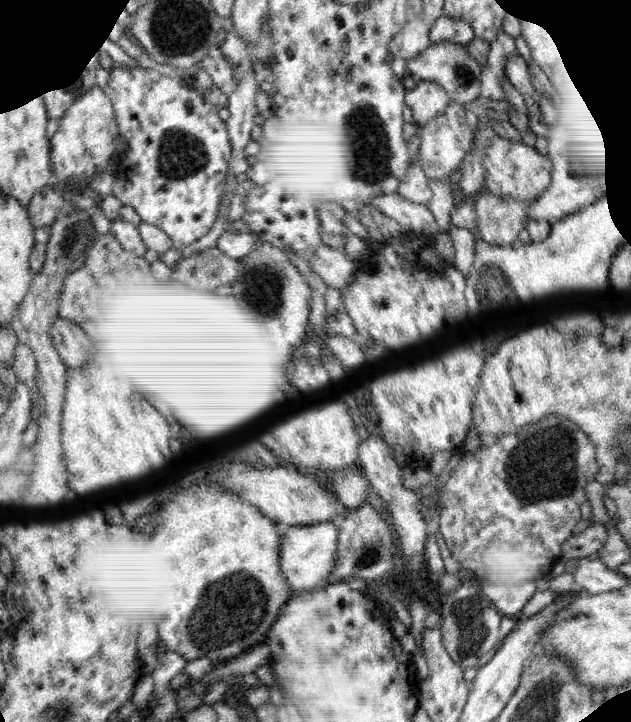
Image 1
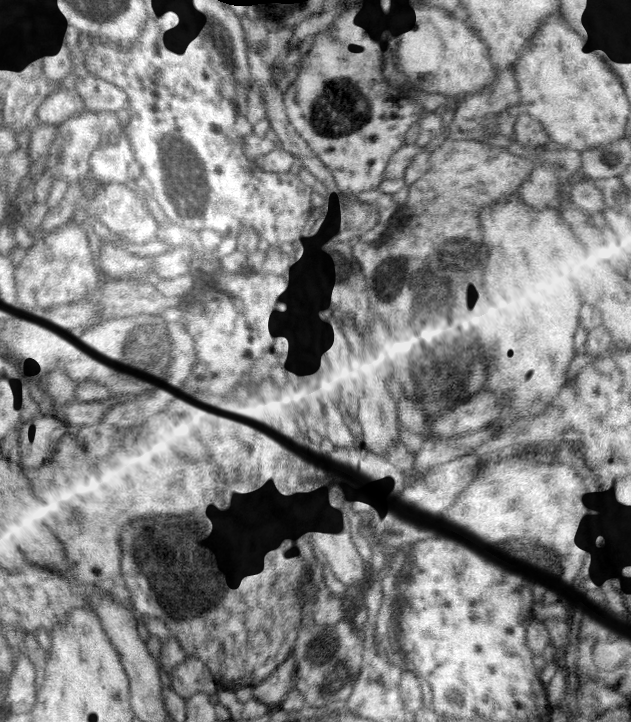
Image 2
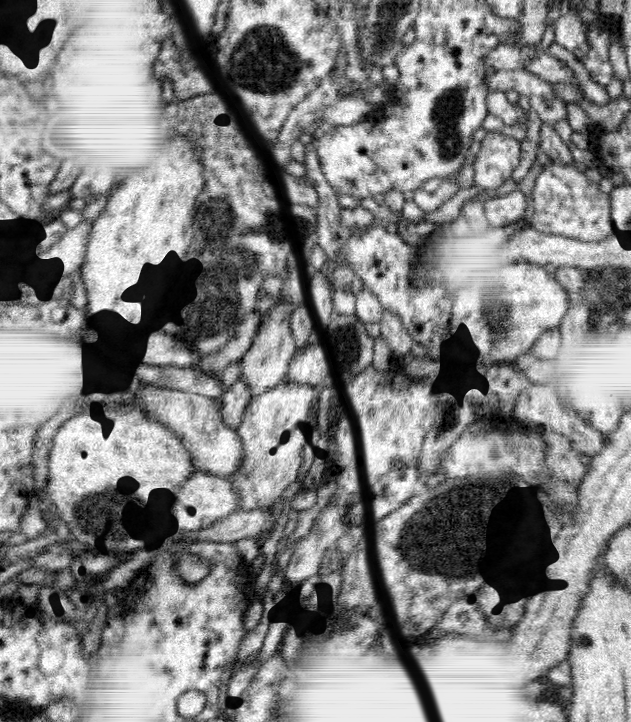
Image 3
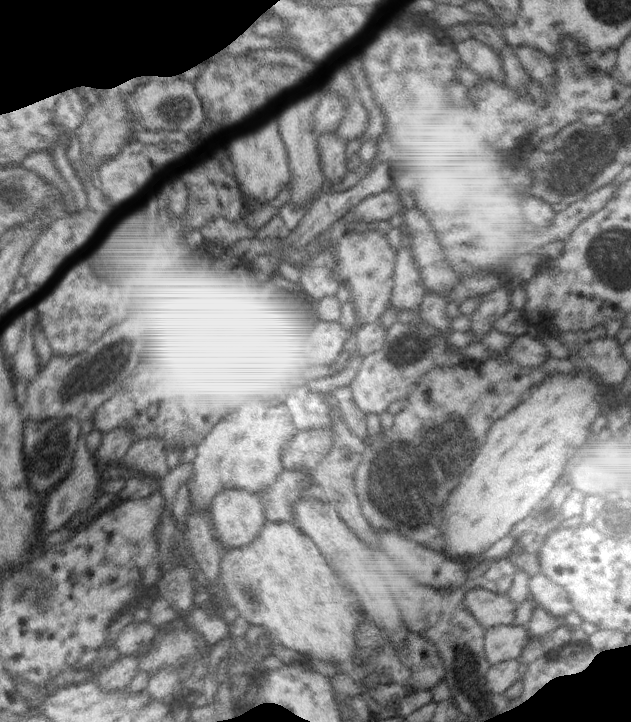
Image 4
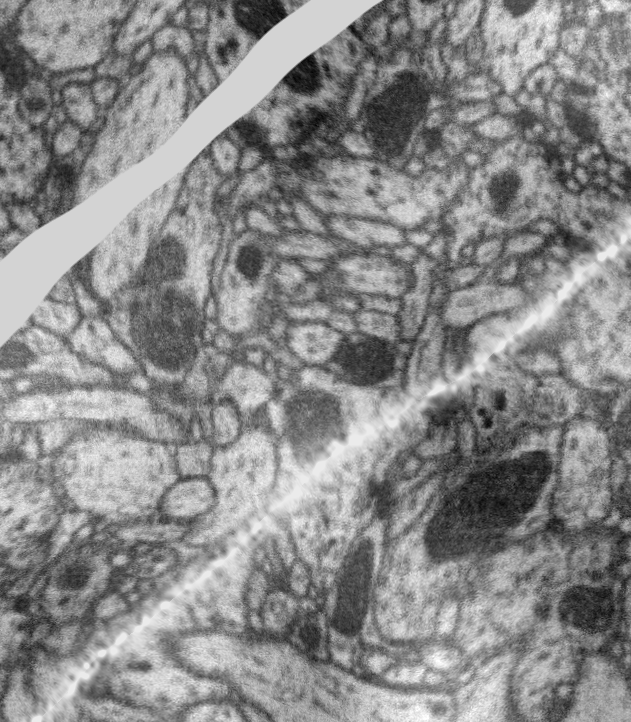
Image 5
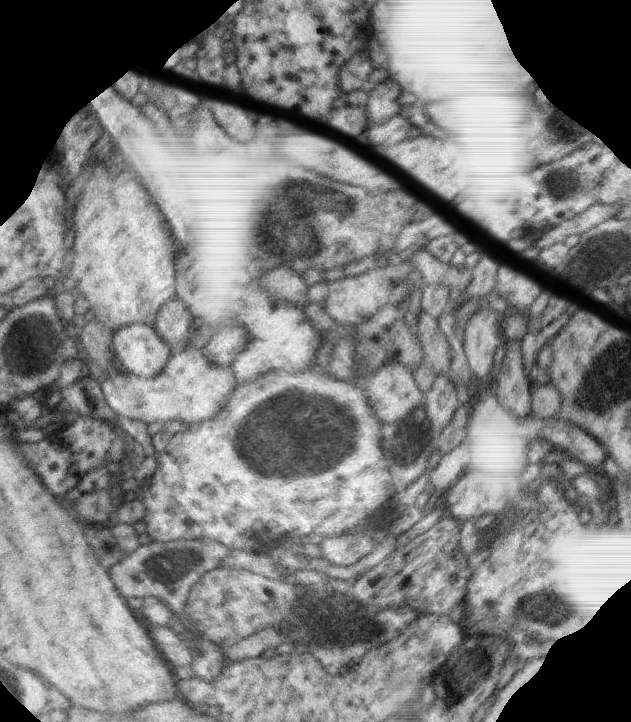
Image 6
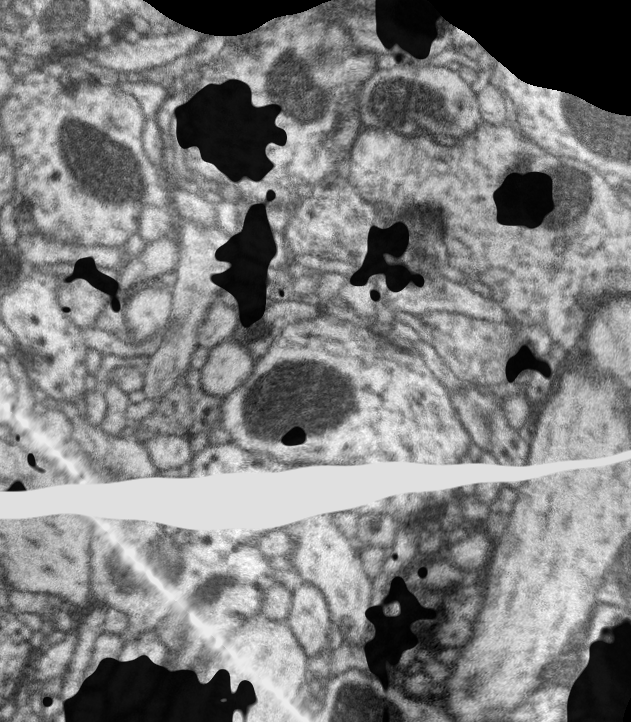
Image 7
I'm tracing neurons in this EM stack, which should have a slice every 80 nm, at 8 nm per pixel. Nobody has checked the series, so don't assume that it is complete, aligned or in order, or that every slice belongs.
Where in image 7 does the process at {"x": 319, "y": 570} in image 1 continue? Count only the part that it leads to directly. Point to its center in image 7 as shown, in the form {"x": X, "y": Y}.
{"x": 309, "y": 620}

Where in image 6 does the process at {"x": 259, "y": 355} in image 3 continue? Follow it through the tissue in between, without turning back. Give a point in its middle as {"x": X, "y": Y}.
{"x": 223, "y": 347}

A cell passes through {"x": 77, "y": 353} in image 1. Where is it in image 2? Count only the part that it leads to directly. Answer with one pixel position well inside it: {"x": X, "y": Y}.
{"x": 540, "y": 189}

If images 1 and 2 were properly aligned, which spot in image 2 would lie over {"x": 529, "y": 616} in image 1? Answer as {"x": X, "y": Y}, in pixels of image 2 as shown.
{"x": 268, "y": 719}

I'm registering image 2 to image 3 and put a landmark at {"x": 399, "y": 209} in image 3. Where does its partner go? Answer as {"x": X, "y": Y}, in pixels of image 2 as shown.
{"x": 247, "y": 256}

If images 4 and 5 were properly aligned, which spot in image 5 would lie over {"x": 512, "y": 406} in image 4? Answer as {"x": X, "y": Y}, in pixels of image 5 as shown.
{"x": 182, "y": 179}

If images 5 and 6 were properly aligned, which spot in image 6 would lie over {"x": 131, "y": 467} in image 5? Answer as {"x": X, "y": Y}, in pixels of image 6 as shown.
{"x": 138, "y": 276}

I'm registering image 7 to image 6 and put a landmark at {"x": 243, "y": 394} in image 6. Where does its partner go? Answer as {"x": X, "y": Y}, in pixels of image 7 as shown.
{"x": 284, "y": 450}

